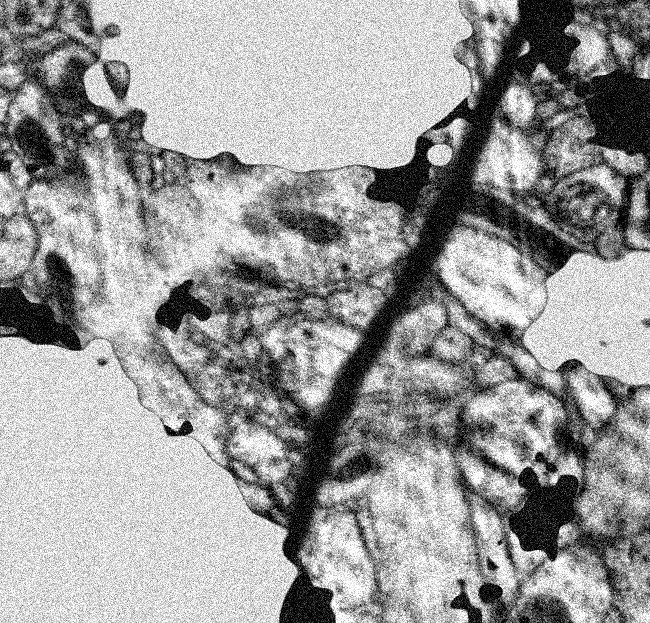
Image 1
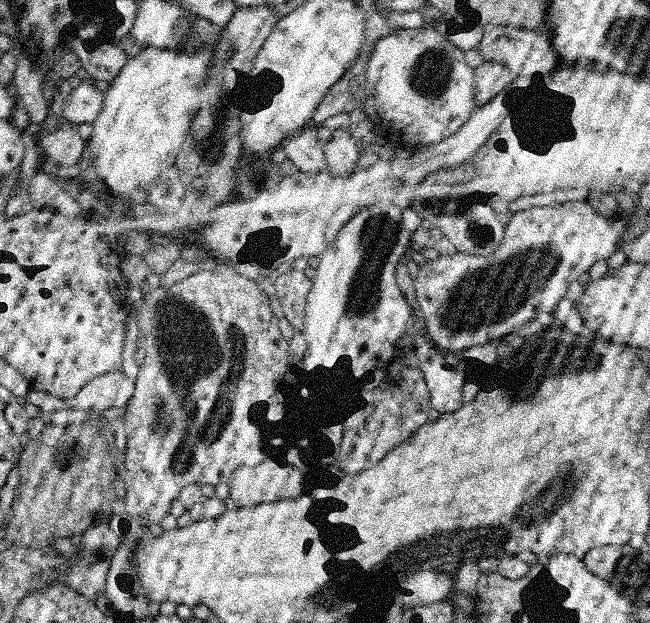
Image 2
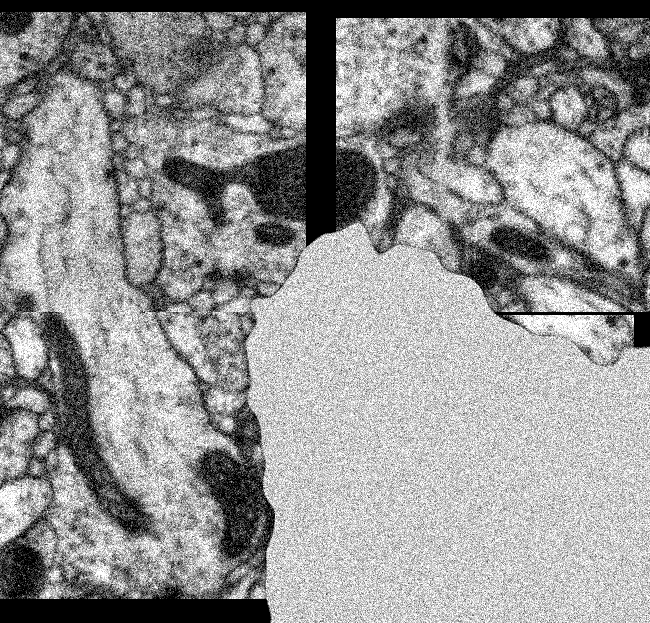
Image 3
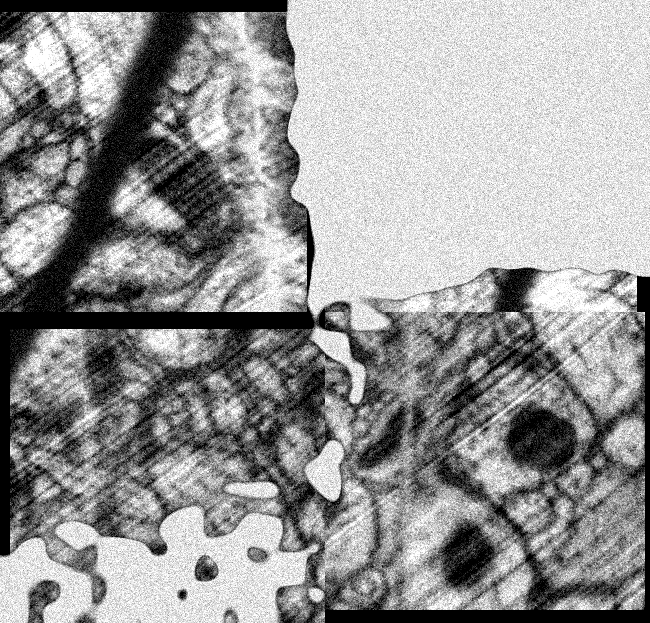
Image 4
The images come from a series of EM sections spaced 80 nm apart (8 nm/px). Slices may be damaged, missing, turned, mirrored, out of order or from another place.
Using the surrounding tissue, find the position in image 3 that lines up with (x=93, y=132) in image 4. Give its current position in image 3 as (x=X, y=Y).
(x=60, y=399)

